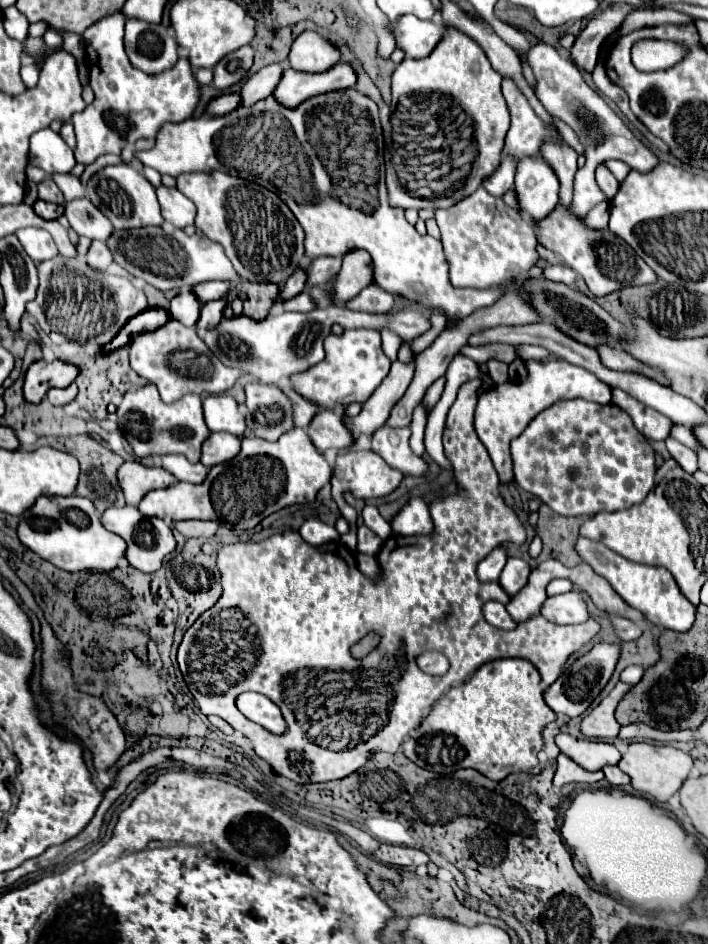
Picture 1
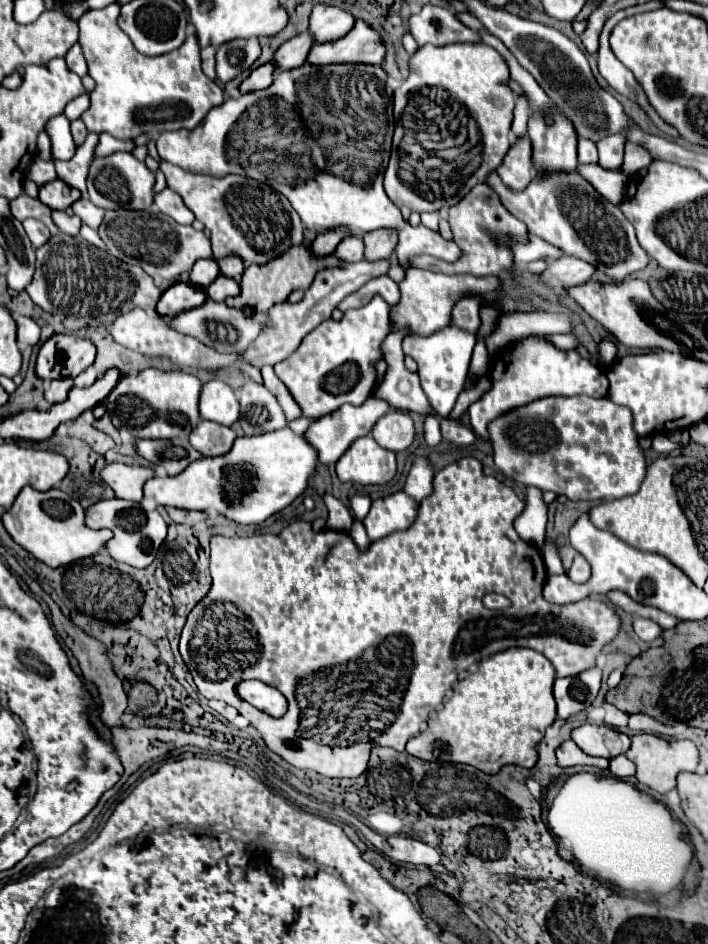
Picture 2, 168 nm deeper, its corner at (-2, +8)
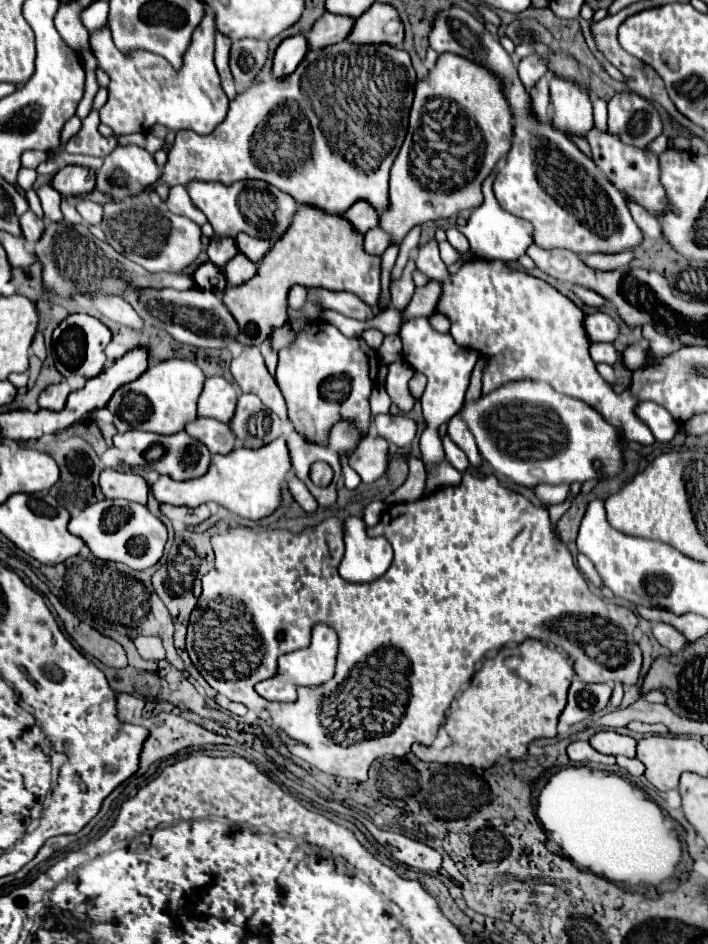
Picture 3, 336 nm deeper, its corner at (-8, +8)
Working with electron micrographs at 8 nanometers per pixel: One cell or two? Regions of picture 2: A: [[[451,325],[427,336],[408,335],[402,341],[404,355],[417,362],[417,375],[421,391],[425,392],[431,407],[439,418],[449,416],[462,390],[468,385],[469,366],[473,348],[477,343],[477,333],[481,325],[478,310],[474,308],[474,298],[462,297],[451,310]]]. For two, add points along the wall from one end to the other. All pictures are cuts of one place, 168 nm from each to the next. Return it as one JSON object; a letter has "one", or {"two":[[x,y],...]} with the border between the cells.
{"A":{"two":[[450,326],[459,327],[475,334]]}}

